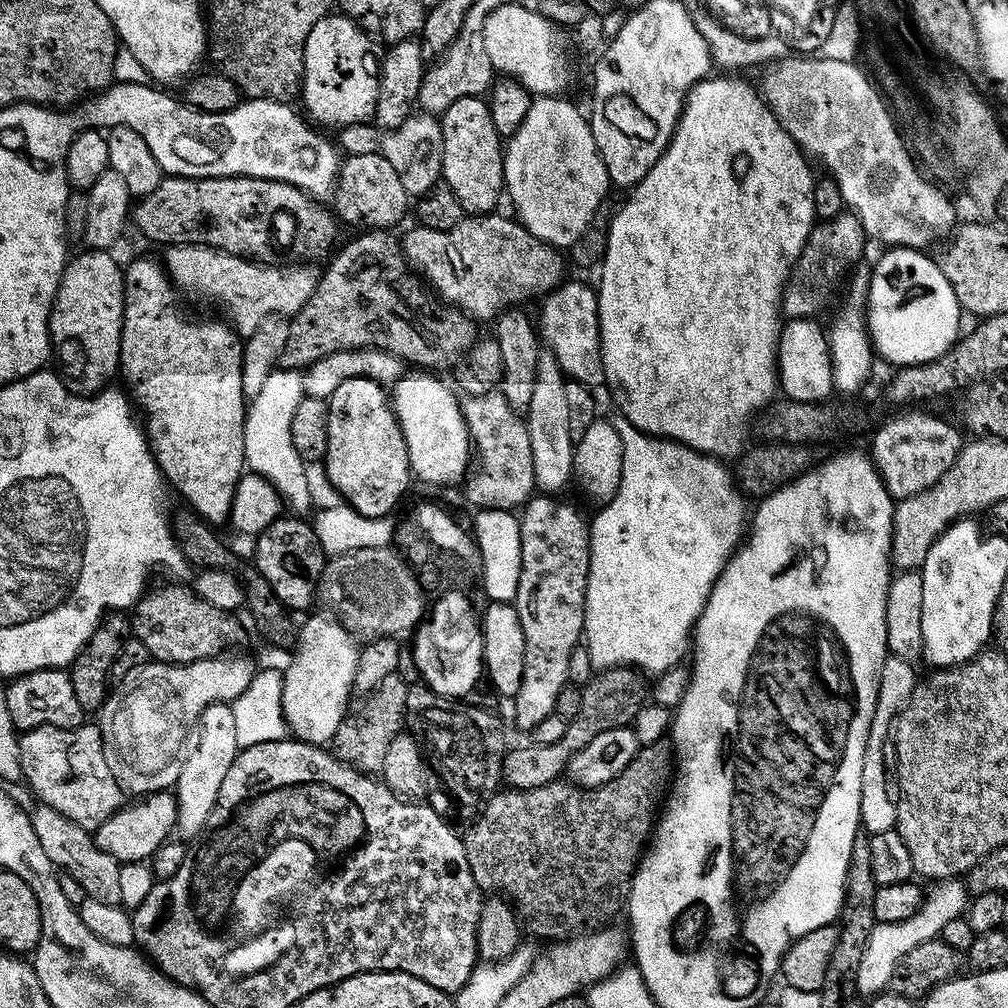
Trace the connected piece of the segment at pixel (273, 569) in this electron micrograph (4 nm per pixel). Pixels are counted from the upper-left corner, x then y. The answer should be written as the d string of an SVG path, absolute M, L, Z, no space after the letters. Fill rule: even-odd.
M281 514L255 537L254 542L255 571L259 572L262 578L266 578L270 590L274 590L280 603L289 610L312 608L316 598L316 583L326 561L326 553L319 544L313 525L299 515Z

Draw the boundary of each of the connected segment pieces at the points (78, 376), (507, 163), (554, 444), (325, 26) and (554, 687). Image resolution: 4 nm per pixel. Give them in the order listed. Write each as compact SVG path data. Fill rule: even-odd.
M83 251L65 263L52 312L48 315L48 334L54 360L60 363L59 371L68 389L77 394L95 394L111 381L108 379L112 375L117 375L120 366L124 268L111 251Z
M560 96L533 99L517 132L507 137L504 150L504 187L507 199L512 199L516 207L519 223L534 238L543 244L551 244L557 250L571 249L584 231L592 227L592 220L601 204L605 203L607 196L604 195L610 189L608 171L594 142L589 117L585 113L583 116L570 101L564 99Z
M541 351L538 370L534 378L534 394L526 409L526 423L530 434L530 450L534 454L534 478L536 484L556 484L561 490L568 488L573 479L572 454L574 437L570 430L570 406L566 403L568 380L556 365L552 353Z
M326 14L314 22L310 30L310 38L306 38L304 47L304 79L302 92L304 100L303 111L312 112L317 107L328 109L328 120L336 128L355 127L357 124L367 123L376 115L378 90L380 89L380 56L372 49L369 33L360 25L354 23L349 16L343 14Z
M549 494L533 495L518 516L522 574L514 603L522 622L522 634L526 634L526 666L522 666L522 686L514 704L516 724L525 730L536 728L555 713L558 694L569 687L570 654L574 654L585 635L590 524L574 505L560 499Z

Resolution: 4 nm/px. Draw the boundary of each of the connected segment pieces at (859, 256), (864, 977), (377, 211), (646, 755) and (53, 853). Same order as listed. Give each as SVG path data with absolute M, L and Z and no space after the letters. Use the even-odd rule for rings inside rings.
M841 214L833 220L817 223L808 235L808 245L796 260L796 267L784 290L783 315L794 320L819 317L819 312L831 302L836 283L845 275L844 280L864 260L864 244L864 227L854 215Z
M963 879L946 880L937 883L933 888L936 889L927 893L920 909L910 918L889 924L876 923L874 930L870 930L870 938L866 941L866 950L862 950L862 962L858 962L858 974L855 979L856 989L860 991L861 996L871 998L883 993L891 985L892 976L903 956L910 954L914 946L922 946L922 942L937 939L946 922L965 915L970 903L970 893Z
M356 152L341 163L334 200L344 208L352 208L356 216L368 216L372 212L371 227L376 230L392 230L410 212L410 197L406 186L402 186L398 170L386 162L381 152Z
M662 739L643 745L622 774L591 790L558 779L534 790L497 791L483 805L472 829L462 836L474 882L478 882L484 892L492 888L502 891L499 893L514 901L514 910L527 931L529 928L547 942L559 942L589 926L611 921L608 919L617 908L625 907L628 891L632 889L632 876L649 843L657 813L673 779L674 749L667 739Z
M45 804L31 809L30 815L34 834L38 834L38 842L42 842L42 850L46 850L50 862L56 865L61 873L78 878L78 882L82 882L85 897L93 900L119 901L121 891L118 886L118 870L121 862L95 844L93 833L89 829L58 814L58 810Z

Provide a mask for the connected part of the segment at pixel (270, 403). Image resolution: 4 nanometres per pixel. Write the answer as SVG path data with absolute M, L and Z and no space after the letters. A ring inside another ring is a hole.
M277 367L269 374L262 390L251 399L244 418L244 462L249 473L256 473L276 488L280 499L293 513L304 514L312 504L306 462L294 450L292 423L298 402L305 398L304 377L299 371Z

